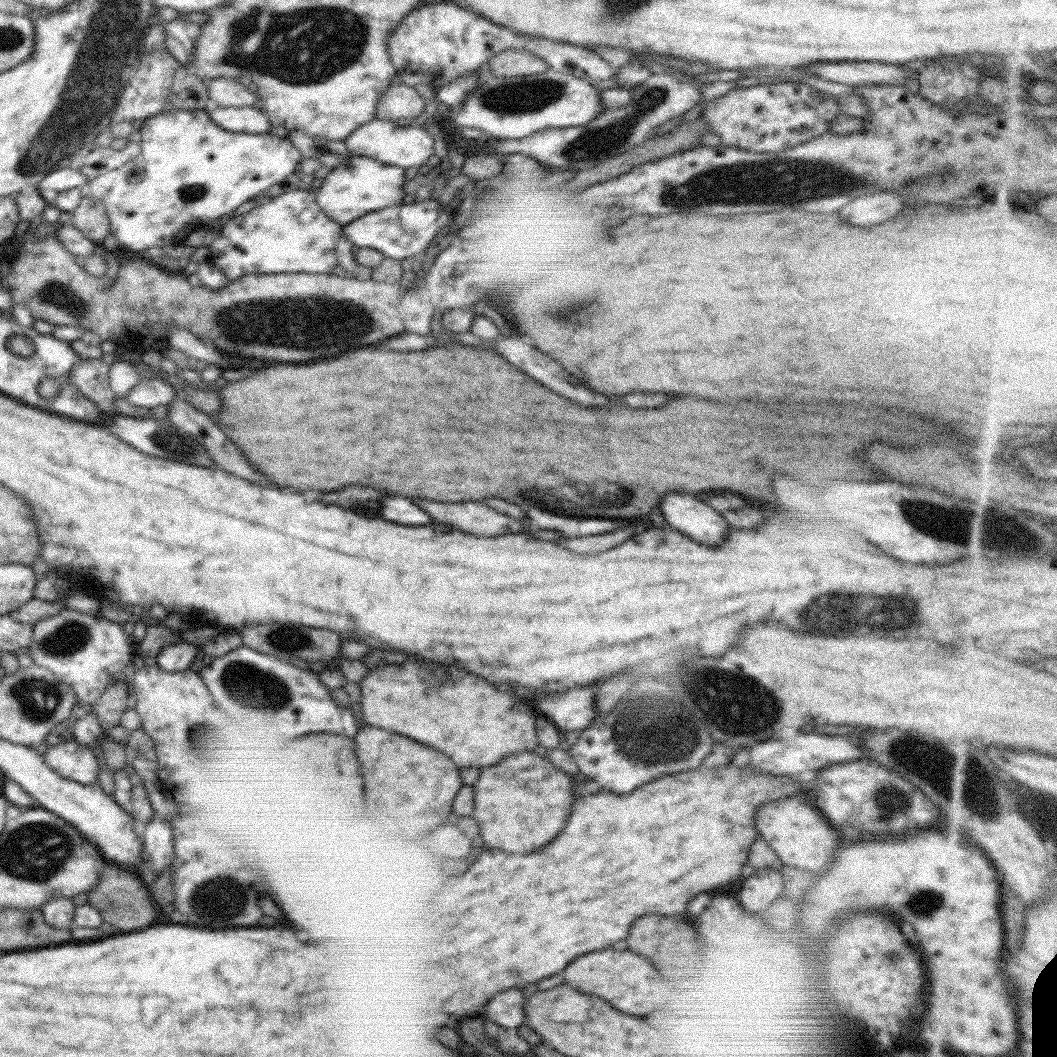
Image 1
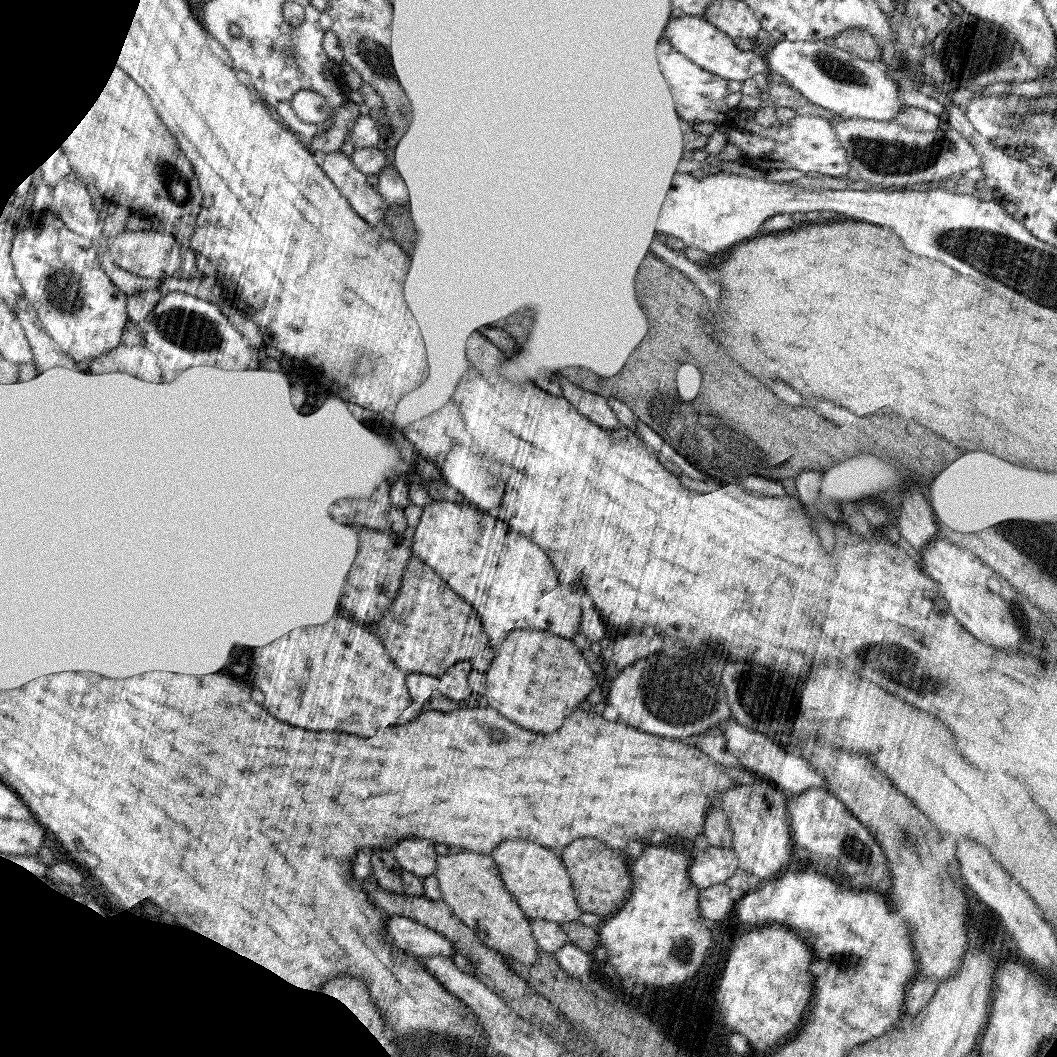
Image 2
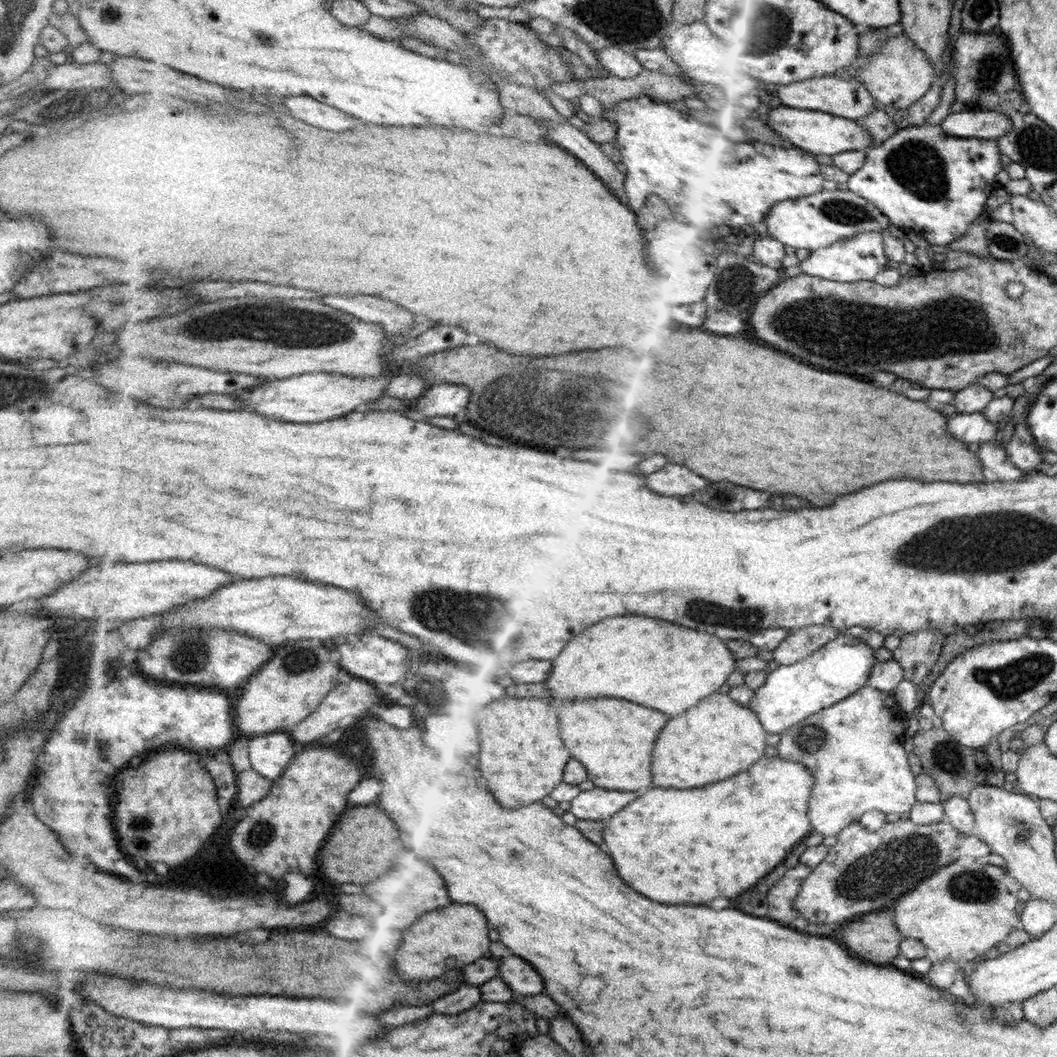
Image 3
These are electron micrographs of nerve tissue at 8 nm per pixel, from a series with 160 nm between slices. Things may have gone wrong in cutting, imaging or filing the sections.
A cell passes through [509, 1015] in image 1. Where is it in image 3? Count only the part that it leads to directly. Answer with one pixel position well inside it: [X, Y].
[520, 978]

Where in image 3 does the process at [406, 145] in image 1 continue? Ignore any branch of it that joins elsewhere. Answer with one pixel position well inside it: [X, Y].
[816, 132]

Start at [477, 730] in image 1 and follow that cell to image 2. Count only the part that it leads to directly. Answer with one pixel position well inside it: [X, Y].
[507, 580]

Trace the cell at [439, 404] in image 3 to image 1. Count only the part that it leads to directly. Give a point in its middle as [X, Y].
[684, 512]

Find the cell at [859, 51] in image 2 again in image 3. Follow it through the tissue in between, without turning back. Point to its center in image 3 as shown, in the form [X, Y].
[690, 3]

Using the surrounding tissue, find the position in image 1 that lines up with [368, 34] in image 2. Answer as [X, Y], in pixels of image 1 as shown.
[75, 292]

